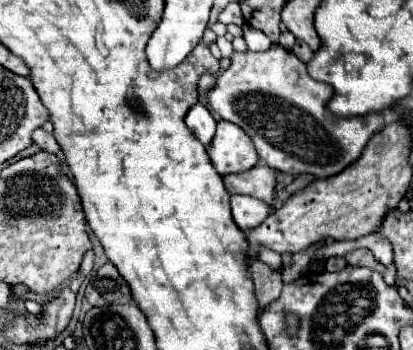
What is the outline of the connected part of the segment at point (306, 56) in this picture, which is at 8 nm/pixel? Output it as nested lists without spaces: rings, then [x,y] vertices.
[[[296,41],[296,45],[292,47],[292,53],[294,53],[298,59],[302,59],[304,63],[308,63],[308,61],[312,59],[312,55],[314,55],[314,51],[312,51],[304,41]]]

